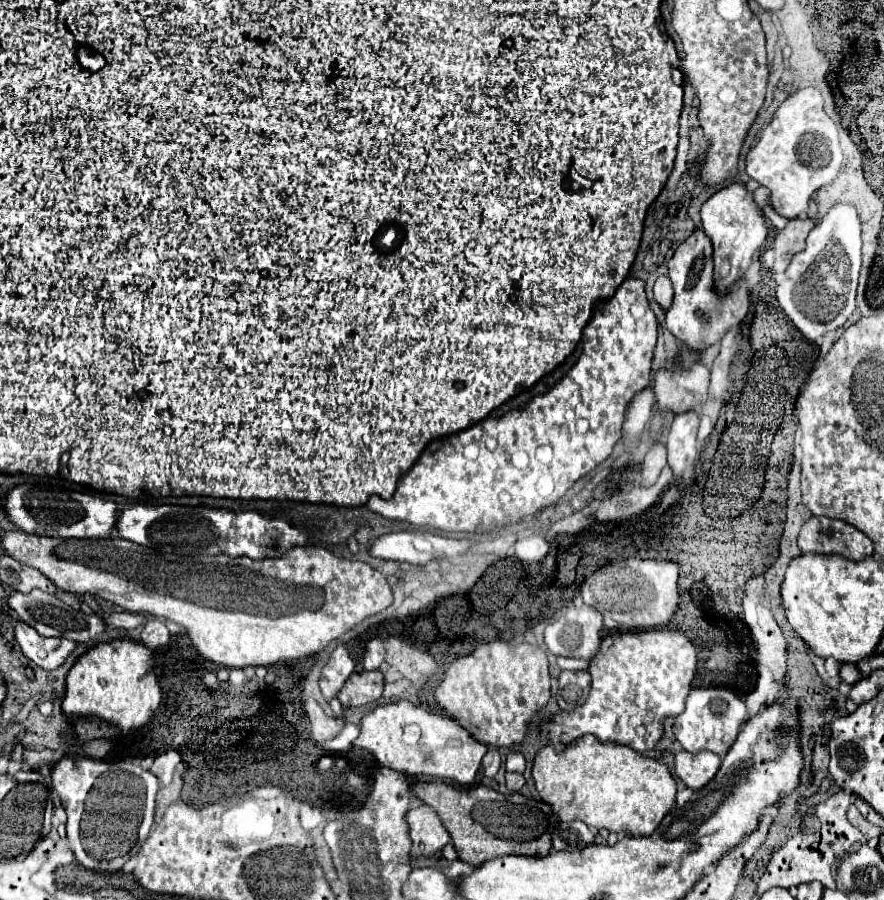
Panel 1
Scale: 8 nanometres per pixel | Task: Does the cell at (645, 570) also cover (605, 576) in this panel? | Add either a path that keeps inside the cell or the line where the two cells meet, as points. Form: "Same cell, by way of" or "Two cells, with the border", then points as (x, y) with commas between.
Same cell, by way of (625, 575)

